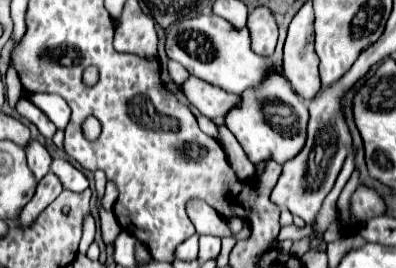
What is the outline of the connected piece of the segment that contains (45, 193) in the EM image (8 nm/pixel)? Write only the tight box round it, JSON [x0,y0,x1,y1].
[20,173,62,227]

